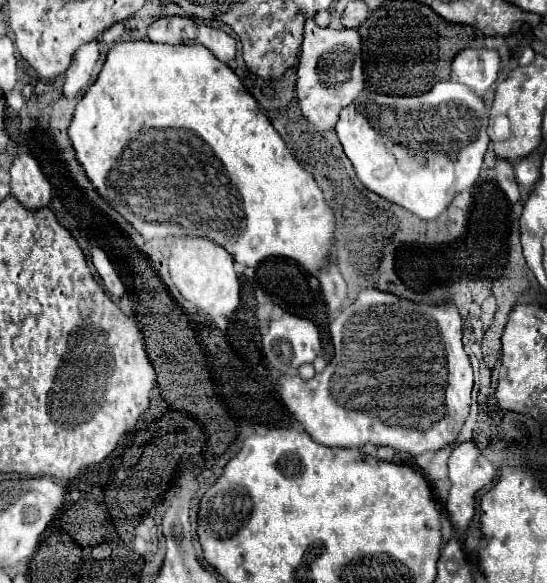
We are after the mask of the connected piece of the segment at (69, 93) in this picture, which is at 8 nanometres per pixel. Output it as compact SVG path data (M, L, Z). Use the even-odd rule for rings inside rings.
M97 40L87 42L85 46L81 46L75 52L75 58L73 58L69 70L65 72L65 84L63 84L63 96L65 98L75 98L77 92L89 84L97 58L99 58Z

